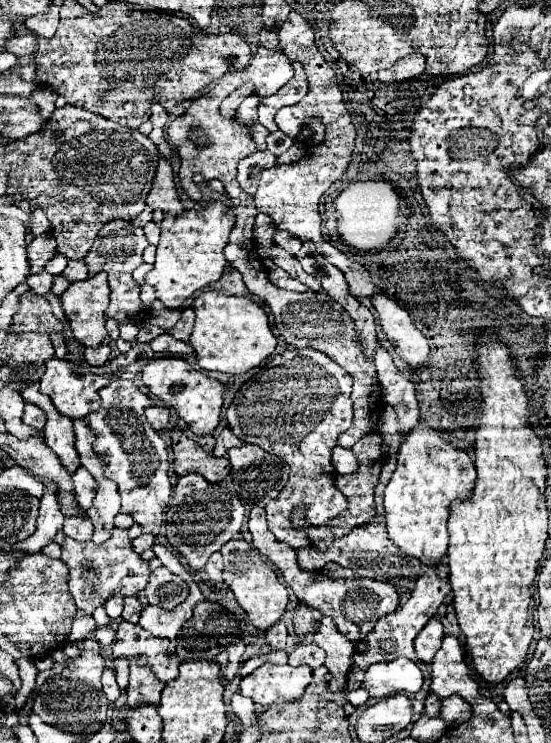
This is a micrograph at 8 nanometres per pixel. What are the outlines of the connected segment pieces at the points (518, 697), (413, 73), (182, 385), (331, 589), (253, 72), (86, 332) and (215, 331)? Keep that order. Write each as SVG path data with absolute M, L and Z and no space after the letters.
M517 675L515 679L511 679L505 687L503 687L503 695L505 701L509 703L511 711L521 713L525 719L531 719L531 707L529 707L529 695L527 695L527 687L525 687L525 679L521 675Z
M413 53L413 55L399 59L399 63L393 65L391 69L379 71L378 80L382 83L393 83L393 81L416 78L421 73L425 73L425 57Z
M161 357L153 359L141 373L147 389L159 397L167 407L175 407L179 417L189 425L195 435L207 435L219 425L219 413L223 407L223 385L217 379L207 377L201 371L195 371L181 357Z
M253 507L249 513L249 531L253 535L253 545L259 553L269 557L269 561L281 571L285 583L293 589L293 593L303 601L305 605L321 611L323 615L333 617L337 623L339 631L349 639L349 641L361 641L367 637L367 633L375 627L375 621L391 611L397 609L399 605L399 595L397 589L391 583L385 581L375 581L367 577L355 577L355 579L331 579L321 571L303 571L297 562L297 553L293 547L287 543L279 543L273 533L265 525L265 509L263 507Z
M257 47L251 65L247 65L245 71L239 71L239 75L239 83L253 81L255 95L263 99L277 93L293 77L293 67L281 51L273 53L265 47Z
M97 273L85 281L69 283L61 295L65 315L77 341L85 347L97 347L107 339L105 309L109 307L107 273Z
M203 291L195 299L193 309L195 309L195 327L189 343L195 349L201 369L241 375L257 367L277 347L277 339L271 333L267 313L253 299L231 297L221 291Z

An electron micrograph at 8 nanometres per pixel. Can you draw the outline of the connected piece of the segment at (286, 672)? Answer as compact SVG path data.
M265 663L251 675L241 679L241 695L255 703L269 707L281 701L299 699L305 687L311 683L313 671L307 665L273 665Z

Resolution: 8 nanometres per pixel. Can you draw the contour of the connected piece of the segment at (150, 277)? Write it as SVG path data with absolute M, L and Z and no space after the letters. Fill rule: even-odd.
M211 201L207 205L195 205L181 213L181 217L165 215L161 221L161 241L157 245L157 259L153 271L147 273L145 283L155 287L157 299L169 307L177 309L185 303L187 297L207 287L213 281L219 281L227 259L223 249L229 241L229 233L233 231L235 215L231 209L219 201Z

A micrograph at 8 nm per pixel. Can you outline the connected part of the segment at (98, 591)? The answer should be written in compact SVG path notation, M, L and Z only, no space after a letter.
M113 527L109 541L97 545L93 541L75 541L65 537L61 545L61 559L69 569L69 593L75 599L75 605L83 613L93 613L97 607L103 607L113 595L139 595L149 579L149 561L145 561L139 553L135 553L133 541L129 539L129 531L121 527Z

